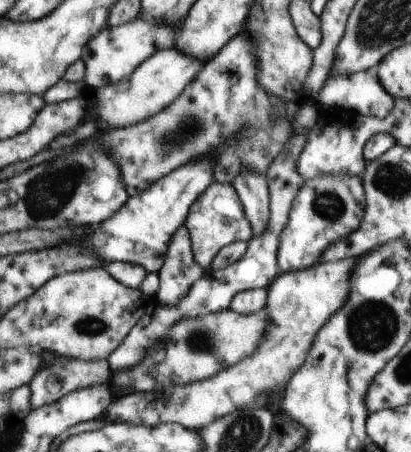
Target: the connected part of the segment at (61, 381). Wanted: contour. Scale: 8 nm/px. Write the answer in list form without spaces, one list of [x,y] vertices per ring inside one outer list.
[[[53,358],[28,384],[32,389],[32,409],[57,402],[63,396],[91,385],[105,385],[109,380],[111,369],[107,360]]]

